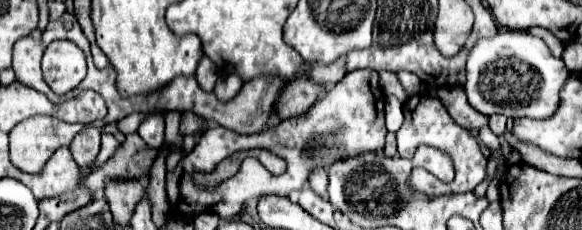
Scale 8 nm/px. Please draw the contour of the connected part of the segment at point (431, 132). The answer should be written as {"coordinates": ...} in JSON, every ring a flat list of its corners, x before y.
{"coordinates":[[420,94,420,96,412,96,404,102,404,124,396,132,396,138,398,138,398,154,404,158,412,158,414,150,420,144,448,150,455,168,455,177,450,183,452,192,468,192,468,190,472,192,486,178,487,159,484,158,484,154,480,150,478,140,470,134,470,130,458,126,450,118,450,114,442,106,442,102,434,96]]}

